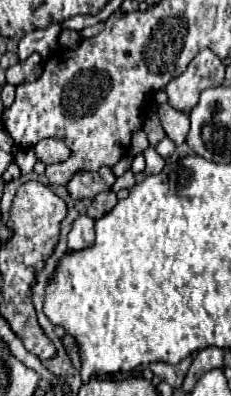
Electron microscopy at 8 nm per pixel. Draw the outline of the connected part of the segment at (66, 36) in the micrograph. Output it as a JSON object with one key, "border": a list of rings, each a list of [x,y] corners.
{"border":[[[61,31],[61,35],[59,35],[59,45],[61,47],[67,47],[67,49],[71,49],[71,47],[77,47],[77,43],[79,43],[79,33],[77,31]]]}

